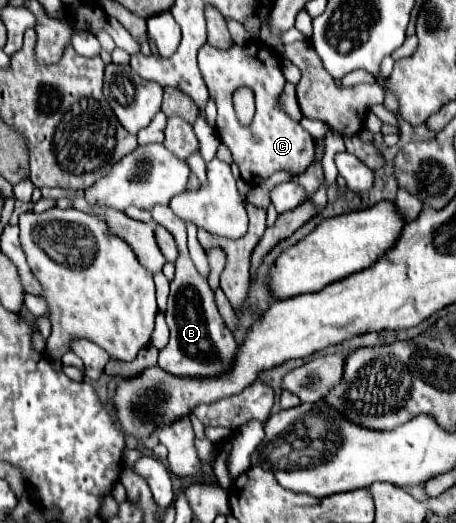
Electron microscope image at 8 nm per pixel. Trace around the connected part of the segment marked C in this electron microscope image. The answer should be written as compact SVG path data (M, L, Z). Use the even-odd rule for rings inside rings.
M203 45L199 49L199 69L203 81L209 89L209 97L217 105L217 133L221 141L231 149L233 161L241 169L241 177L251 187L257 187L261 181L269 179L275 171L287 169L295 175L303 173L313 161L313 137L303 131L303 127L291 121L279 107L277 95L285 85L285 77L281 73L279 57L265 45L239 47L231 45L229 49L217 49L213 45ZM237 87L249 87L255 95L255 117L251 125L243 127L233 111L231 95Z

